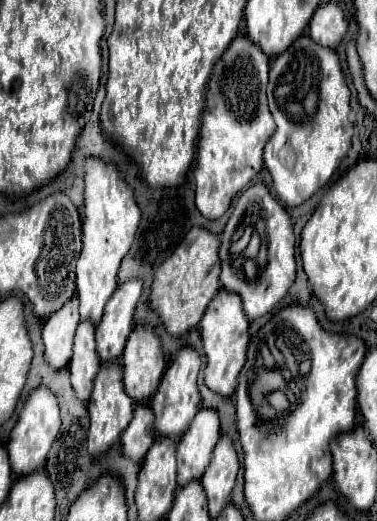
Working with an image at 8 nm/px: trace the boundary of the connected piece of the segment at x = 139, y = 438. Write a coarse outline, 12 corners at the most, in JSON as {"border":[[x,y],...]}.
{"border":[[137,405],[123,453],[141,463],[155,441],[149,405]]}

